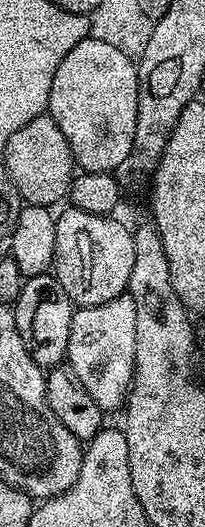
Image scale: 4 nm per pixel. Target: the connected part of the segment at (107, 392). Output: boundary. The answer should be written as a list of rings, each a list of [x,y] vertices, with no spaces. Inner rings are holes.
[[[127,292],[114,300],[106,300],[106,304],[82,306],[72,312],[66,362],[104,412],[119,411],[127,403],[128,392],[132,389],[136,367],[134,316],[134,300]]]

